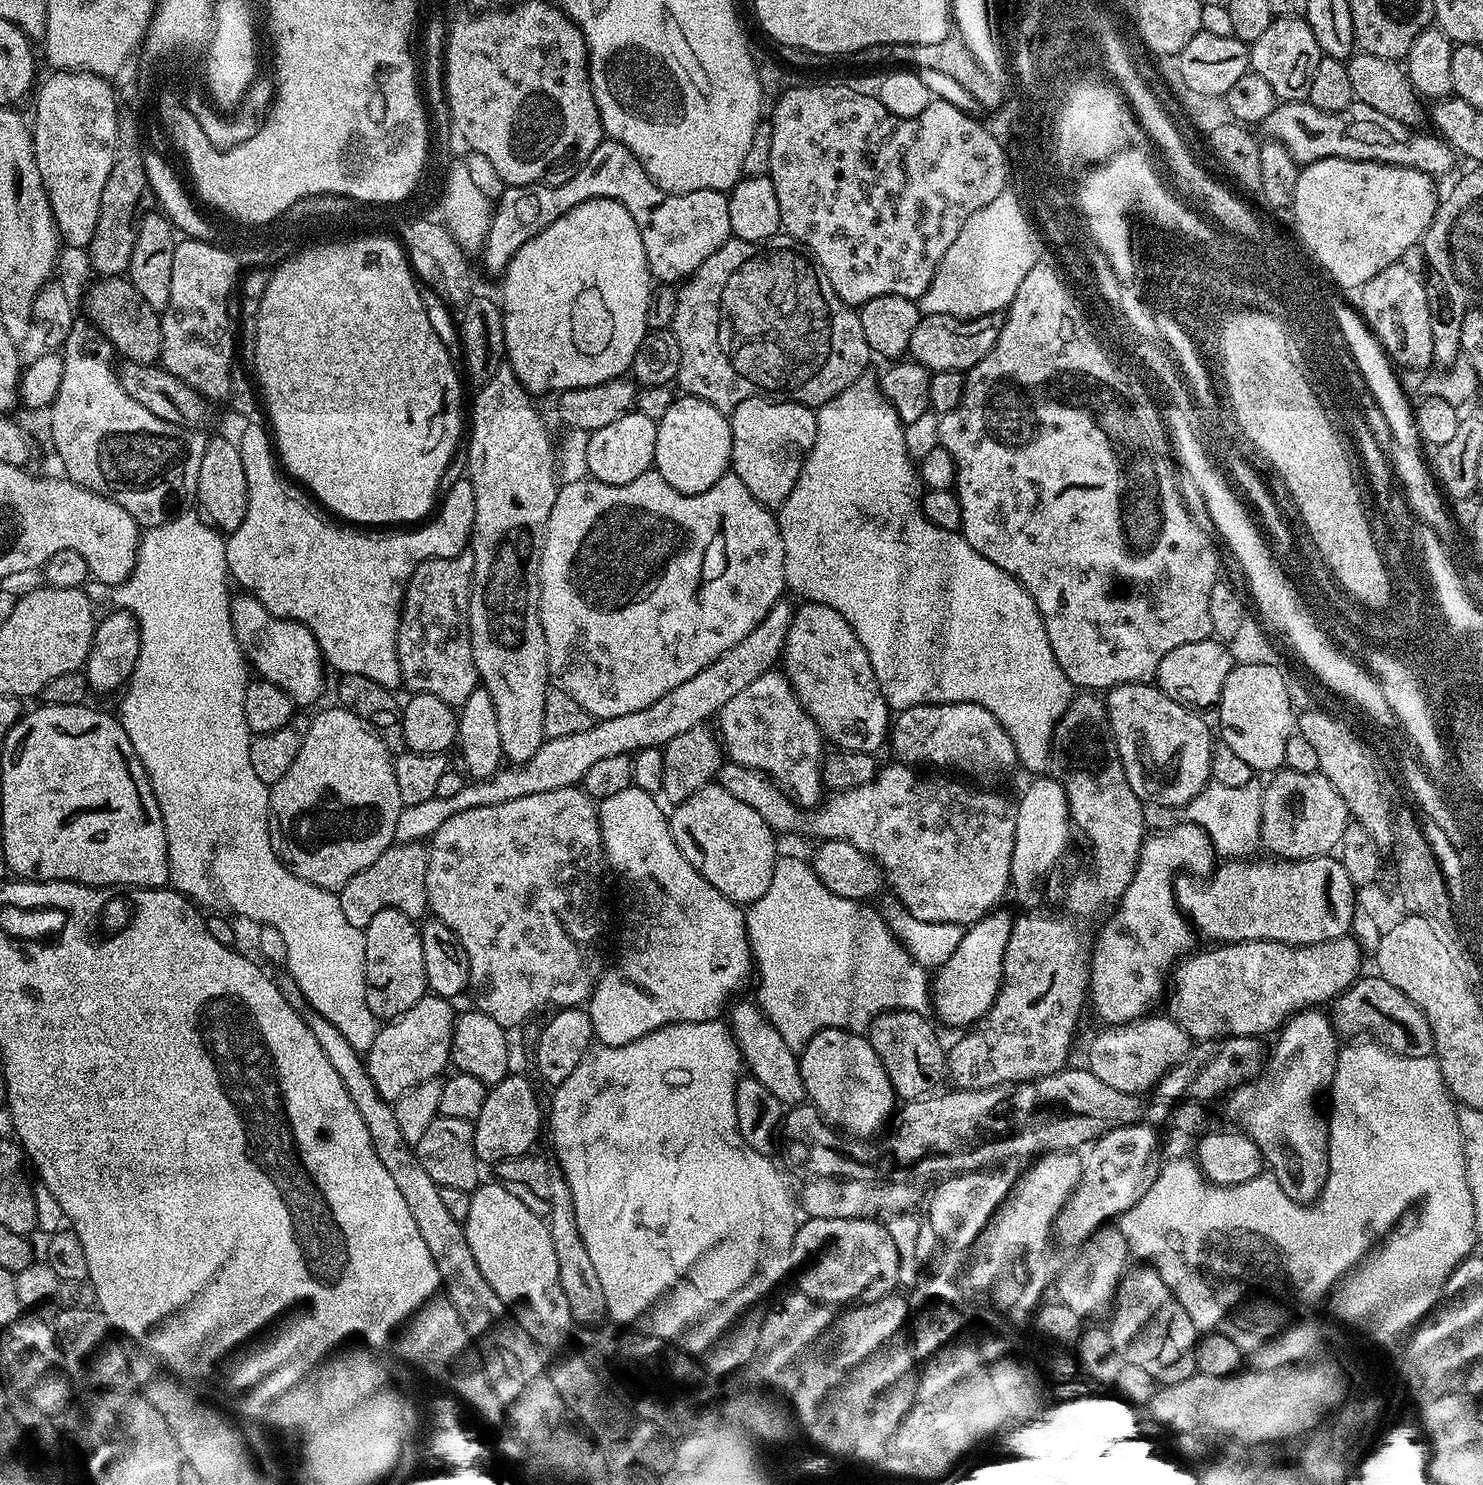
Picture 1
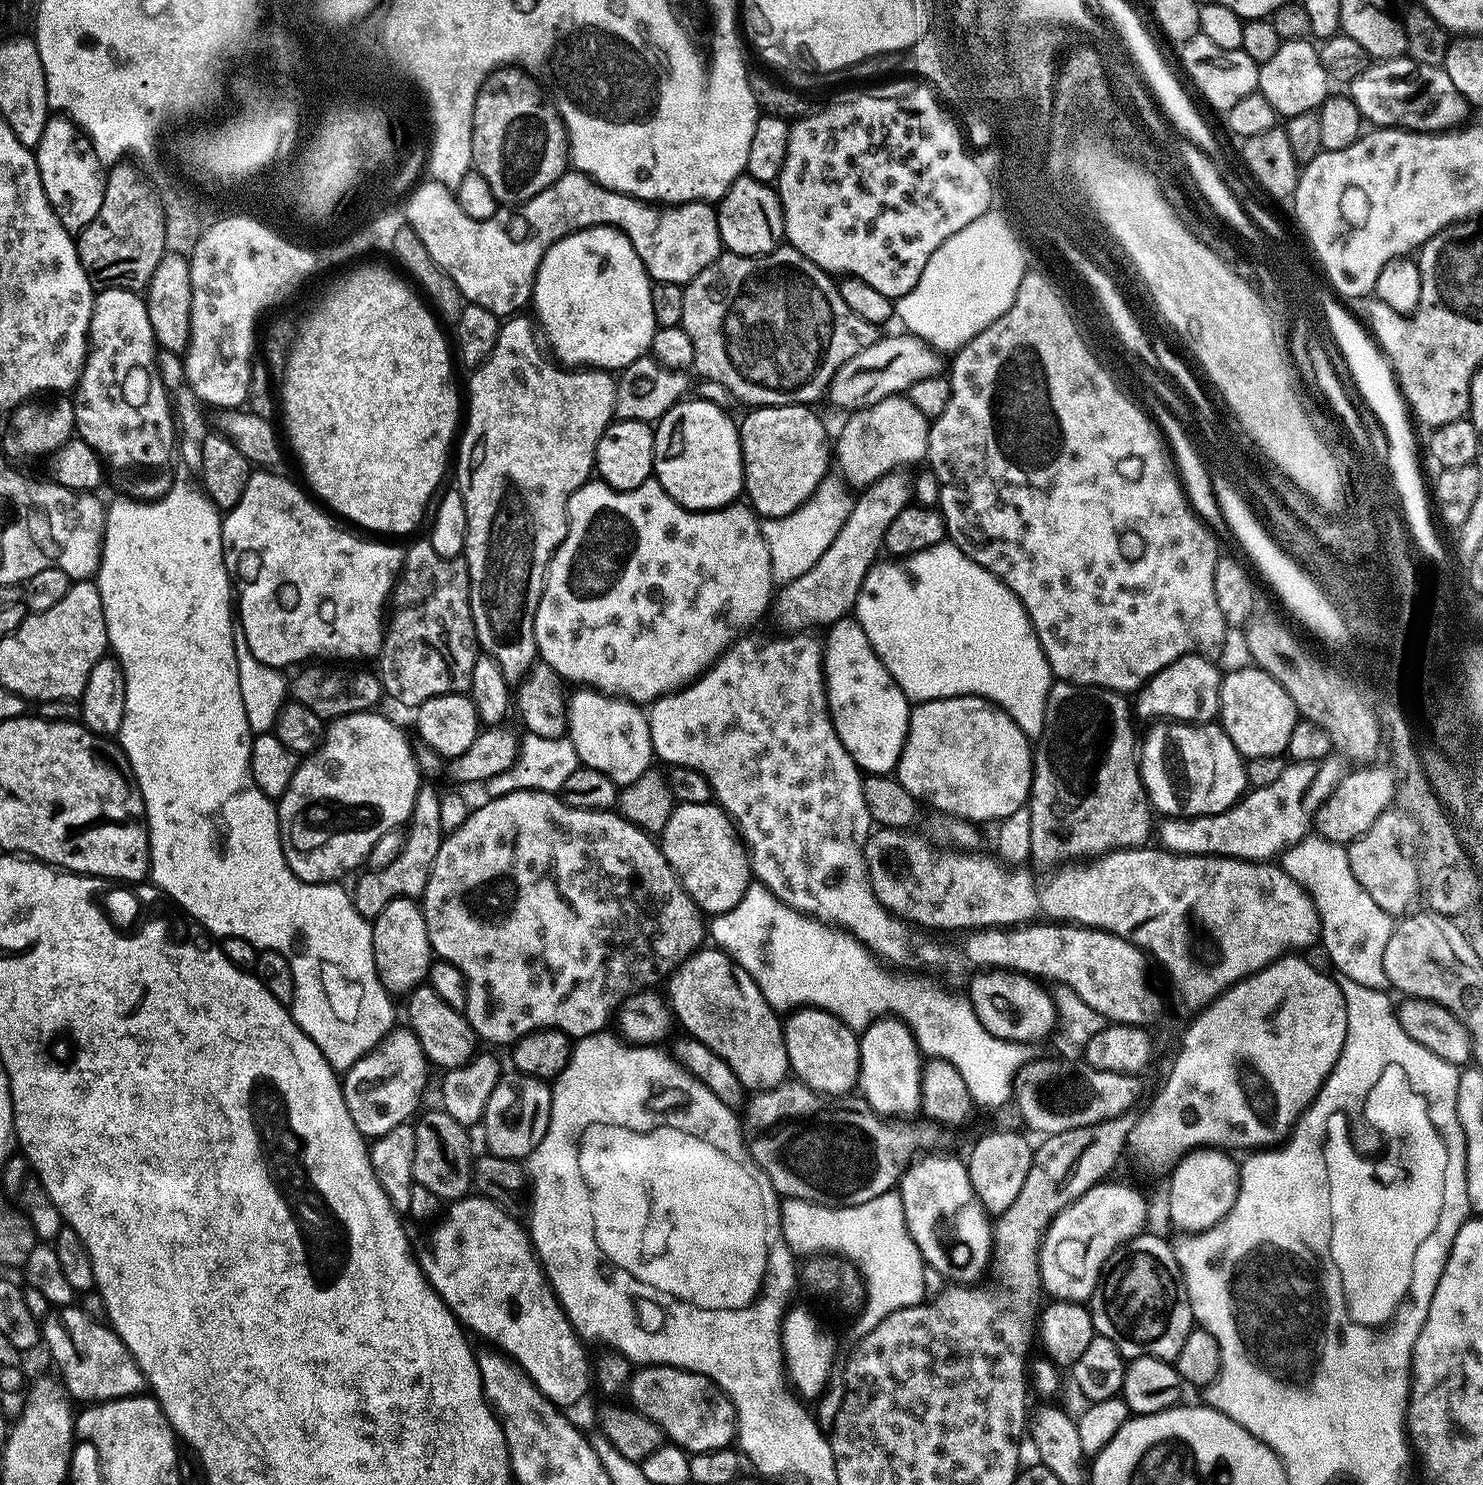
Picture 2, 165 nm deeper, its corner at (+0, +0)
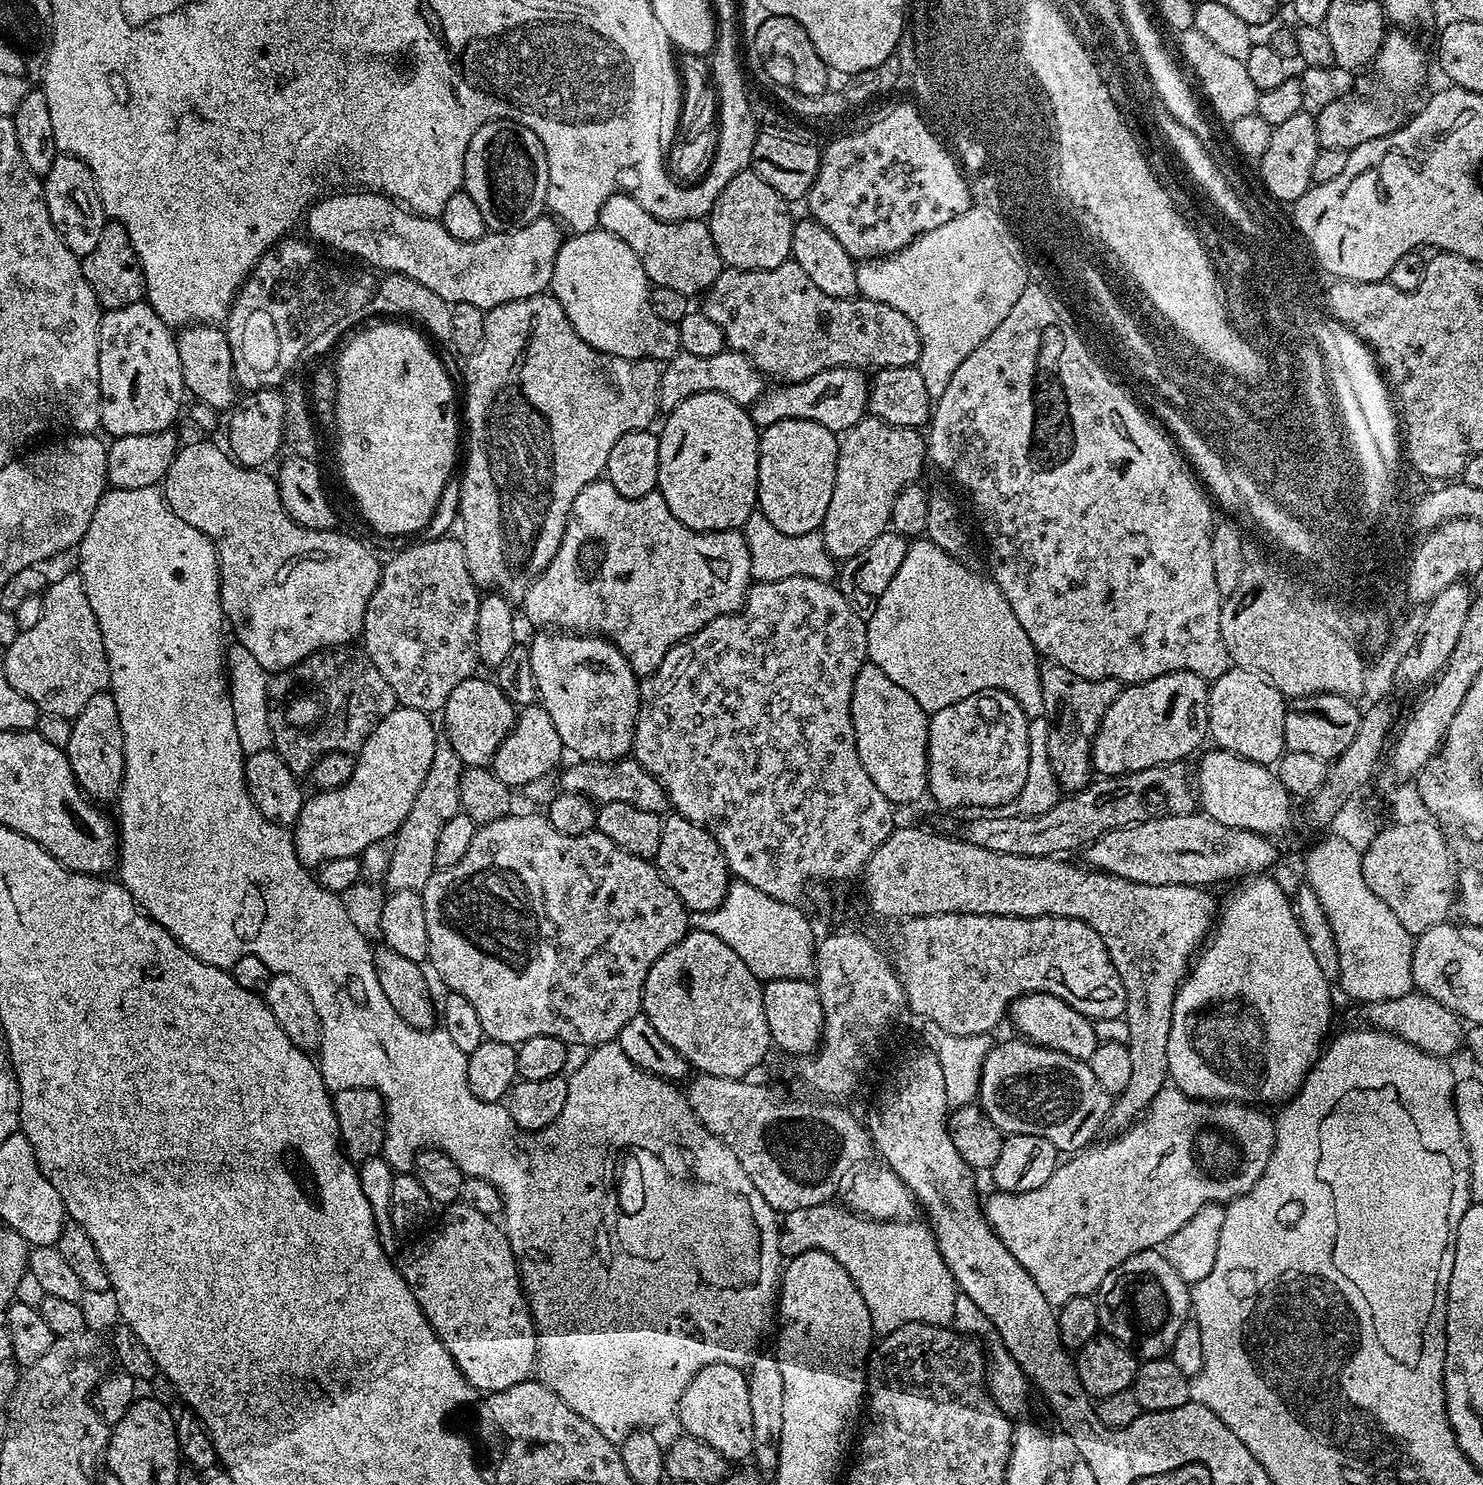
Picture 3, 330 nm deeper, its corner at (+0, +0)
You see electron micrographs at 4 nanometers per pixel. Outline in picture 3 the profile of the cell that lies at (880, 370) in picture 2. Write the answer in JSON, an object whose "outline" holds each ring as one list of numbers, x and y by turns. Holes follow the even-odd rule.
{"outline":[[859,367,828,368,796,384,785,383,773,390,765,391,750,405,750,415,757,429,774,426,783,420,809,420,826,426,826,430,843,434,850,431,866,415,869,377,863,376]]}

